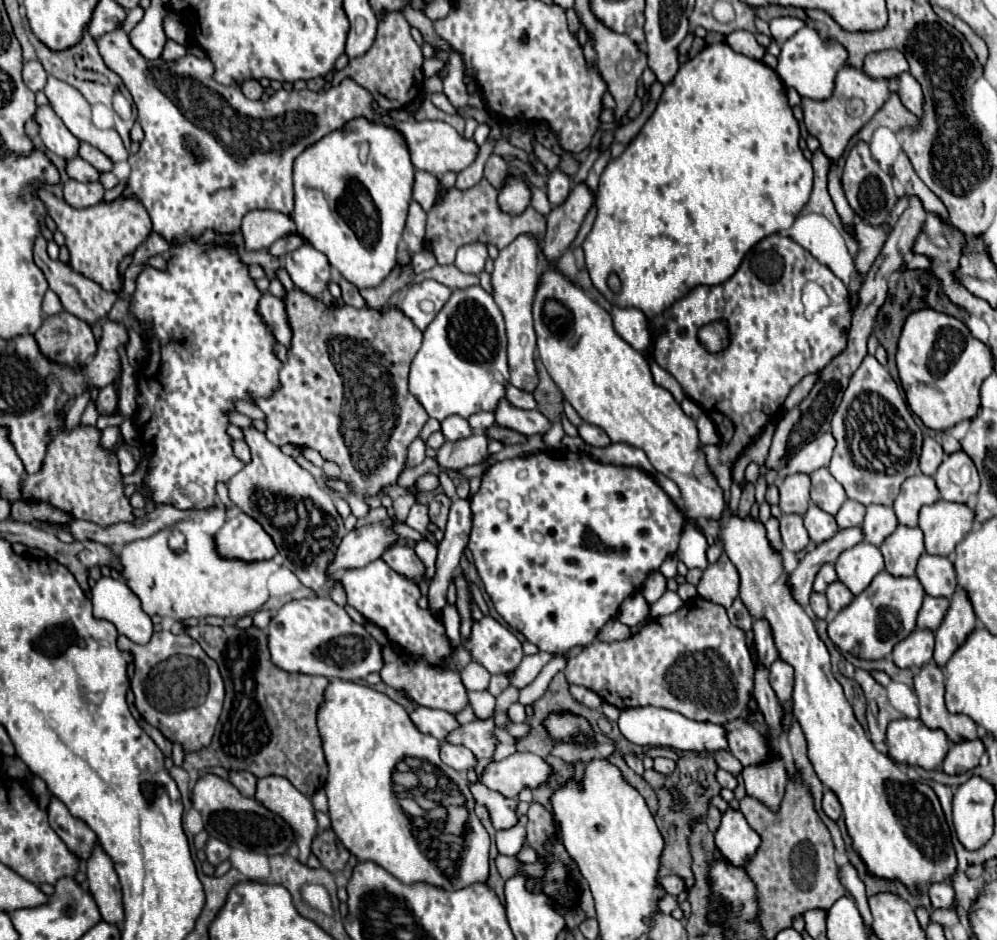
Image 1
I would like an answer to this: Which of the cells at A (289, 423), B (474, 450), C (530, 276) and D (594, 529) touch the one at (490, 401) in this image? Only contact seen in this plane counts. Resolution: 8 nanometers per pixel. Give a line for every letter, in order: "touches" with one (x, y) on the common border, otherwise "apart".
A: touches (408, 377)
B: apart
C: touches (505, 333)
D: apart

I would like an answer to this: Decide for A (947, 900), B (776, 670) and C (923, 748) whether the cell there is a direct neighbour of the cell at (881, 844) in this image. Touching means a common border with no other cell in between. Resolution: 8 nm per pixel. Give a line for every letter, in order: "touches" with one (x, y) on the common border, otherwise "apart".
A: touches (936, 882)
B: touches (793, 676)
C: touches (893, 760)

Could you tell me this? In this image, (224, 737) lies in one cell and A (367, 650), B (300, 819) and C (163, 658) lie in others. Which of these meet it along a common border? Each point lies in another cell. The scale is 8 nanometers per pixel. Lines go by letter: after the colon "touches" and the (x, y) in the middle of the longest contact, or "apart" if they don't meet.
A: touches (285, 669)
B: touches (289, 781)
C: touches (223, 685)

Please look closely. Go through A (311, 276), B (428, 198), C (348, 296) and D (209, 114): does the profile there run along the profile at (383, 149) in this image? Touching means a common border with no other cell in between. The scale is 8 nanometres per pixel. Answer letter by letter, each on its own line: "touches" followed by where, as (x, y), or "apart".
A: touches (321, 253)
B: touches (412, 184)
C: touches (347, 280)
D: touches (340, 129)

